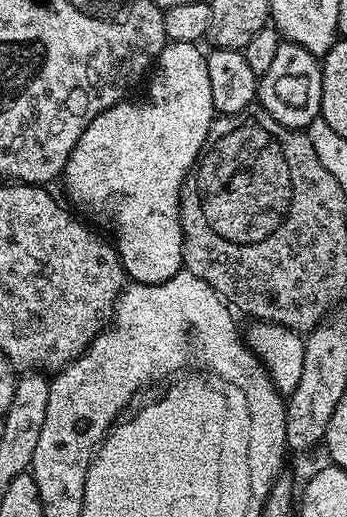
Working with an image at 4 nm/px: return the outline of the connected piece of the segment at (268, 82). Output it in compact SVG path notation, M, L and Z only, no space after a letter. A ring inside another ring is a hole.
M283 40L277 46L277 55L269 65L269 70L265 70L265 74L259 77L258 103L262 111L268 112L274 120L281 122L281 126L305 130L315 120L320 119L322 77L320 57L305 50L305 46L297 46L292 40Z

